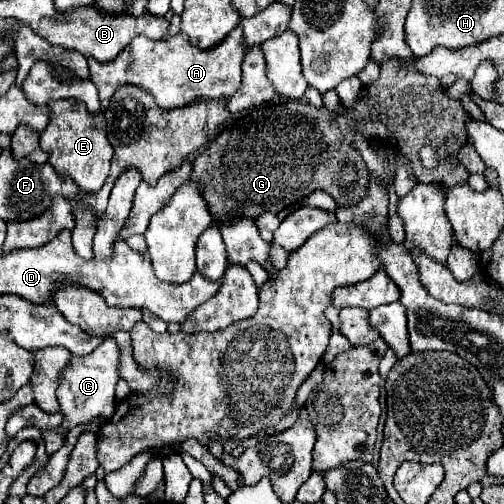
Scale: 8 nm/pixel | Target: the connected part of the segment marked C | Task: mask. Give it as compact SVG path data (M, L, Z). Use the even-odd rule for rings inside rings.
M106 338L92 354L88 356L72 356L70 364L64 368L62 378L60 378L60 386L58 386L58 404L60 404L60 412L64 414L64 420L60 424L60 432L66 434L72 426L90 422L92 418L112 418L112 412L116 408L114 404L114 388L120 380L118 376L118 346L114 342L114 338Z

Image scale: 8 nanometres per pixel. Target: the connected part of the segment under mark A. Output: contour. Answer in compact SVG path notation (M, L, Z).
M234 28L228 38L216 46L214 50L196 50L184 34L168 40L150 40L146 36L134 38L112 62L100 64L94 58L88 58L90 80L98 88L100 96L100 110L106 112L110 98L114 96L116 88L122 84L138 86L150 92L158 106L162 108L176 108L186 106L196 98L230 98L242 82L240 62L246 54L242 48L242 30Z

